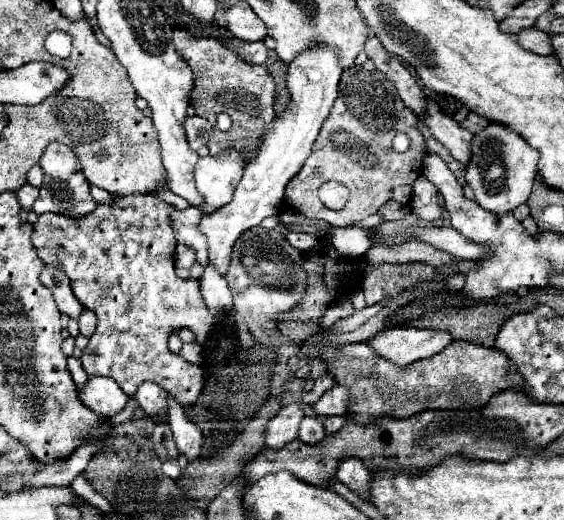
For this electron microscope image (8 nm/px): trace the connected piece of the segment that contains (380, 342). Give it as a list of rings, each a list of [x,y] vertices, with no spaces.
[[[386,328],[374,338],[366,340],[380,356],[392,360],[394,364],[406,366],[422,358],[430,358],[452,342],[448,332],[428,330],[428,328]]]

